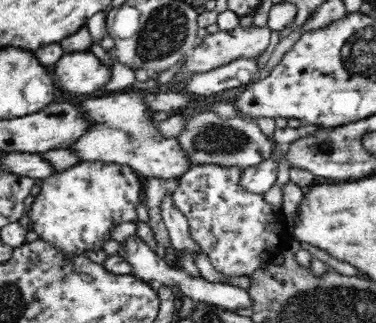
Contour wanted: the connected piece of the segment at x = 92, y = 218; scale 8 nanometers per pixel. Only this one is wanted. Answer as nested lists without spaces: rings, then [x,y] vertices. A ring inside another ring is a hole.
[[[80,161],[75,166],[42,180],[25,223],[31,222],[32,230],[36,231],[39,239],[54,245],[60,252],[88,257],[89,250],[102,249],[104,242],[112,238],[111,231],[115,225],[136,221],[136,205],[143,202],[142,179],[129,165]]]

